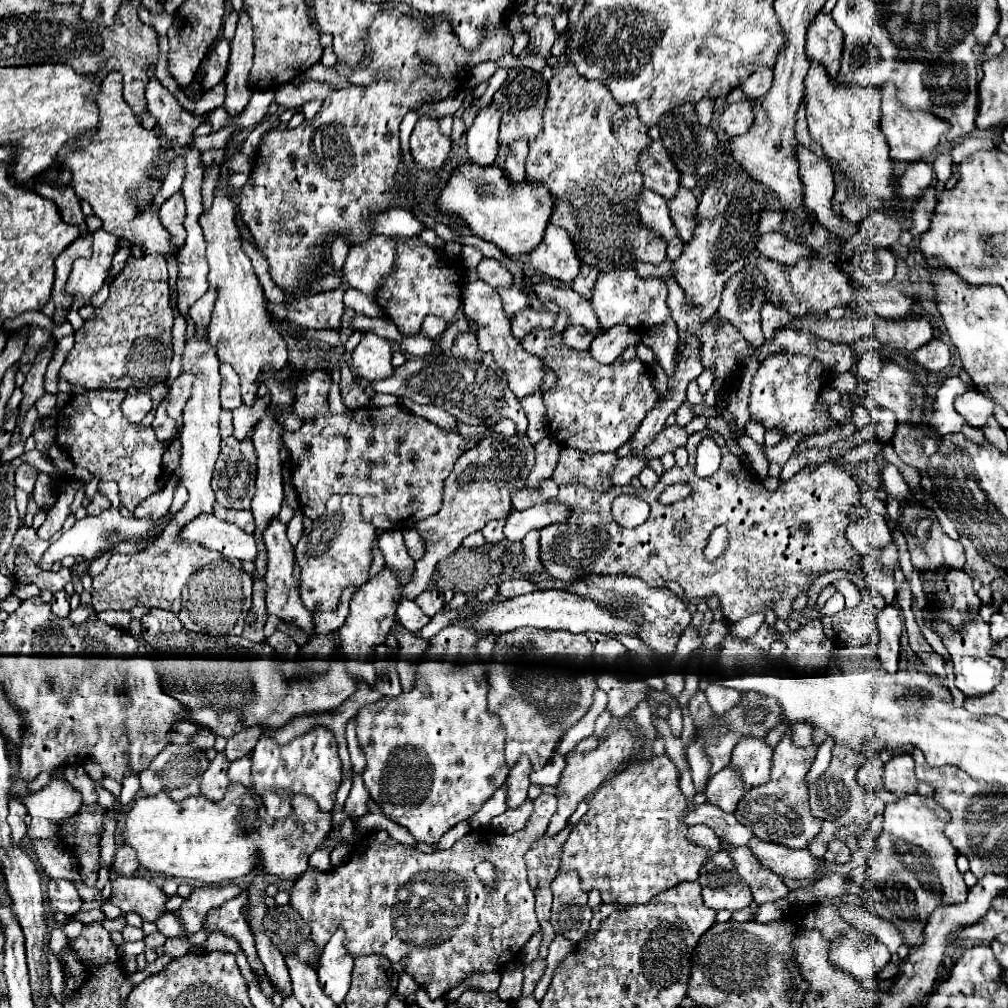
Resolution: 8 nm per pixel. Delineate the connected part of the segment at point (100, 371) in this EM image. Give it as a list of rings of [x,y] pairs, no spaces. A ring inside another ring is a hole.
[[[132,256],[128,266],[110,284],[110,296],[100,306],[100,312],[74,332],[76,344],[66,356],[60,376],[86,390],[126,390],[130,386],[140,390],[164,382],[170,374],[170,370],[164,368],[172,362],[172,322],[174,312],[170,306],[168,268],[164,256]]]

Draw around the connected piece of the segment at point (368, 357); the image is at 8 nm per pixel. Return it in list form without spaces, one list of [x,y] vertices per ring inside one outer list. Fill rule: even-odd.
[[[364,332],[360,344],[352,352],[352,368],[358,378],[368,382],[392,376],[394,368],[390,342],[374,332]]]

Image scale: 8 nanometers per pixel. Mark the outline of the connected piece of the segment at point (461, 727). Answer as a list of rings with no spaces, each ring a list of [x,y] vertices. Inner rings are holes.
[[[446,626],[432,640],[426,658],[432,662],[420,662],[416,674],[416,686],[412,692],[400,696],[384,696],[382,700],[364,706],[356,716],[358,742],[368,760],[362,774],[364,786],[372,800],[380,804],[382,814],[404,826],[418,842],[436,844],[444,832],[462,820],[472,818],[486,800],[504,784],[508,776],[508,764],[504,762],[504,730],[498,716],[486,712],[488,680],[478,662],[474,646],[478,632],[466,626]]]

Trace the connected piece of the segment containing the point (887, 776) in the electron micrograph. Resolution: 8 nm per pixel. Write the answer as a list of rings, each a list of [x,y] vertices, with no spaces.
[[[908,754],[894,756],[884,766],[884,788],[898,798],[904,794],[920,794],[922,798],[932,796],[932,788],[914,776],[914,760]]]

